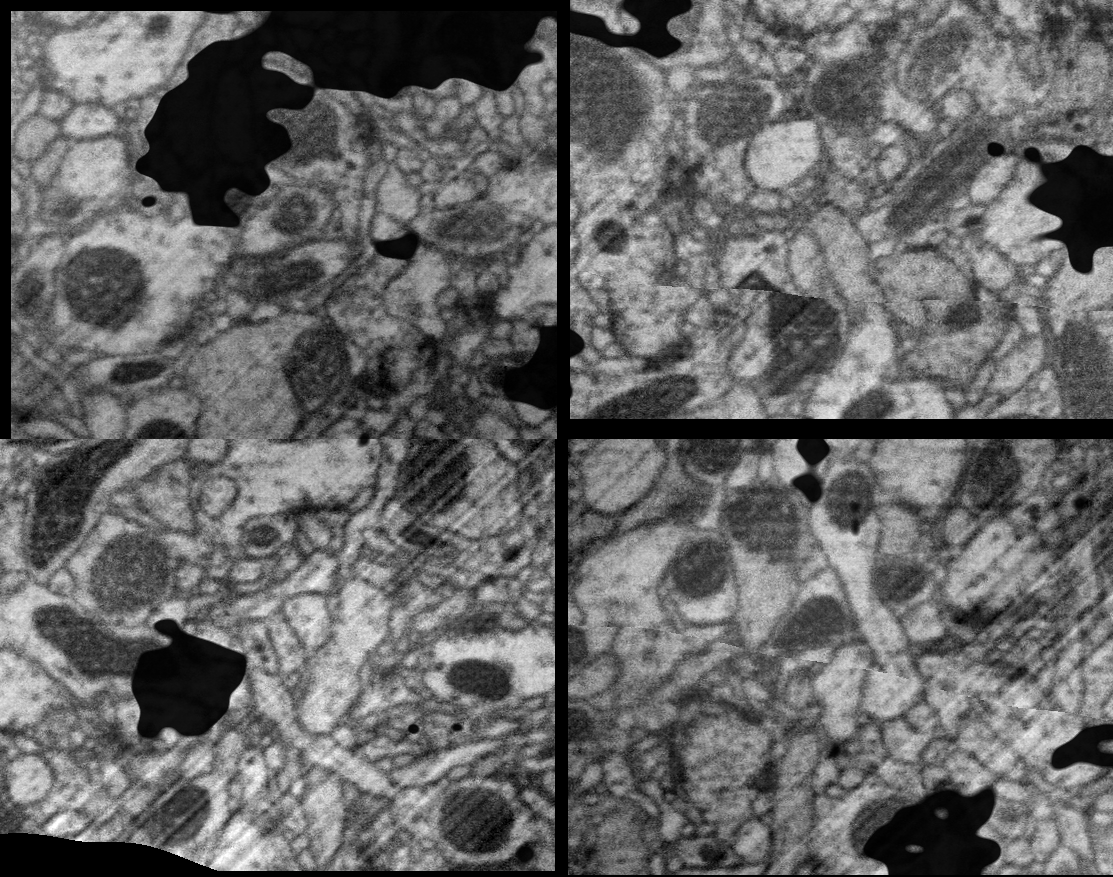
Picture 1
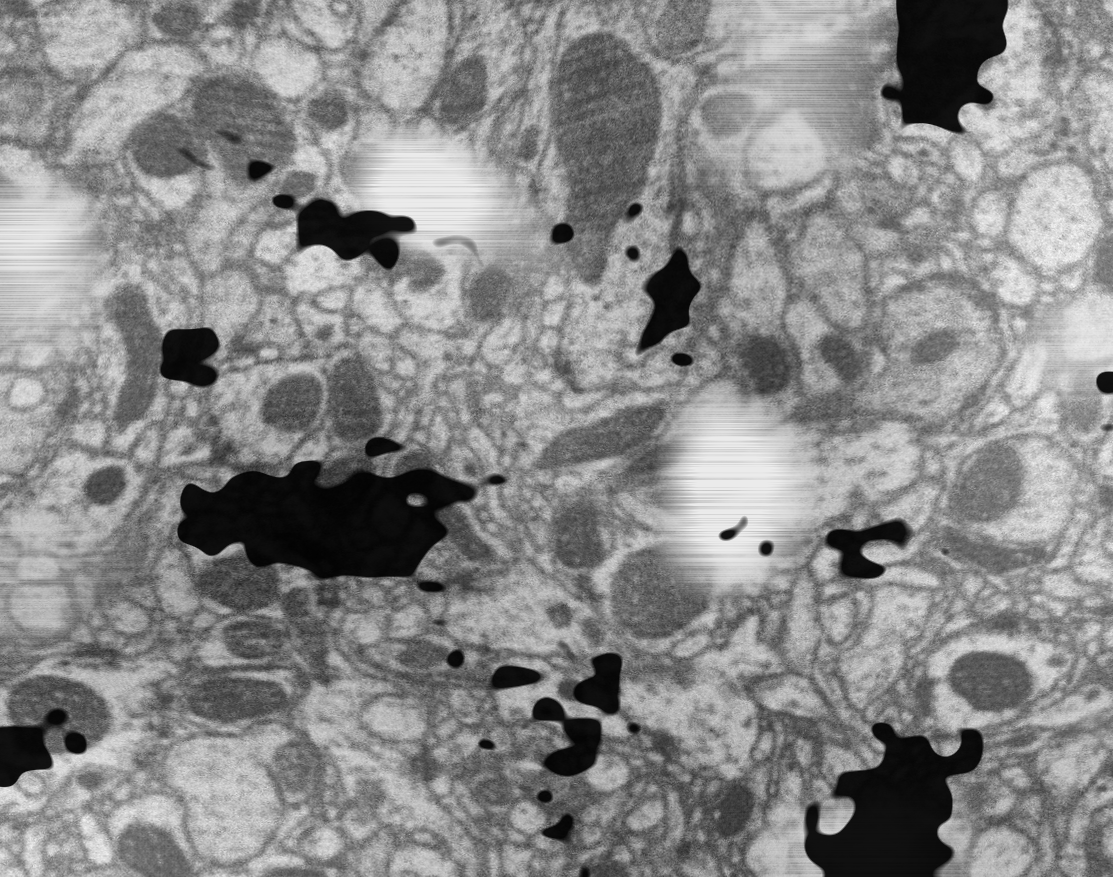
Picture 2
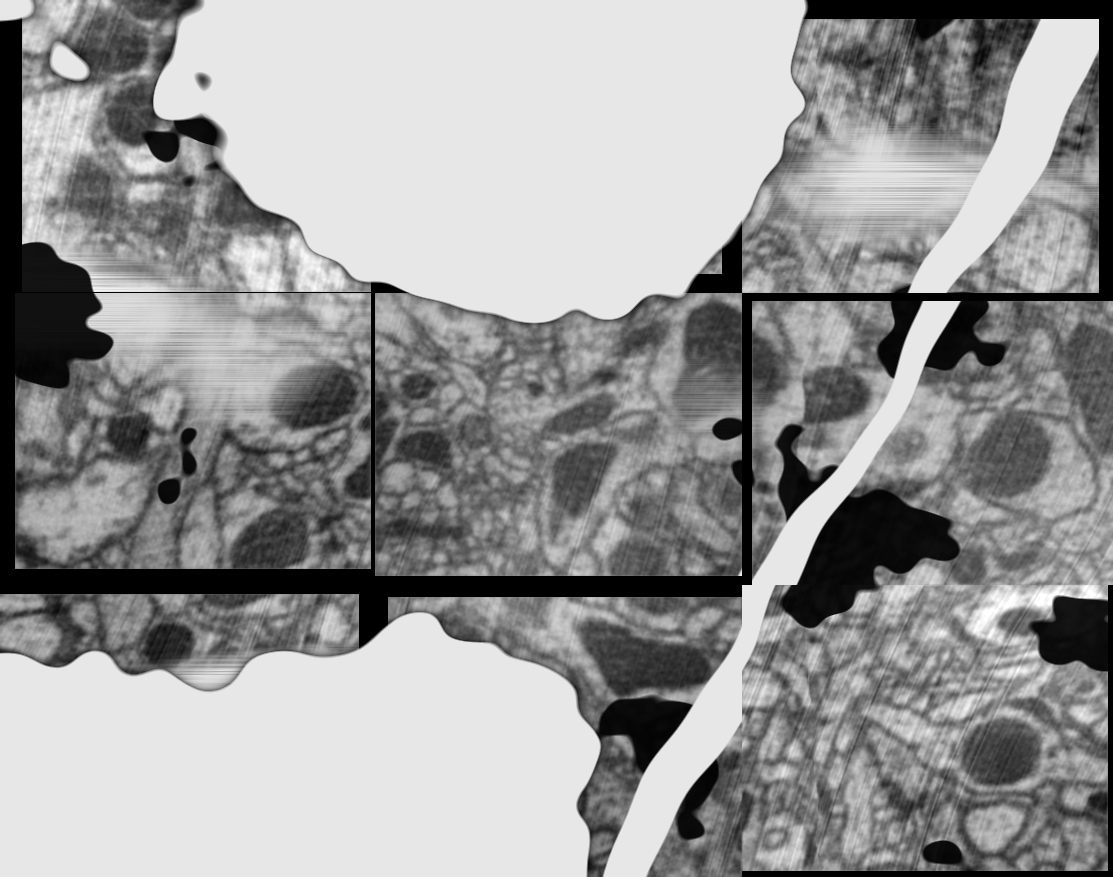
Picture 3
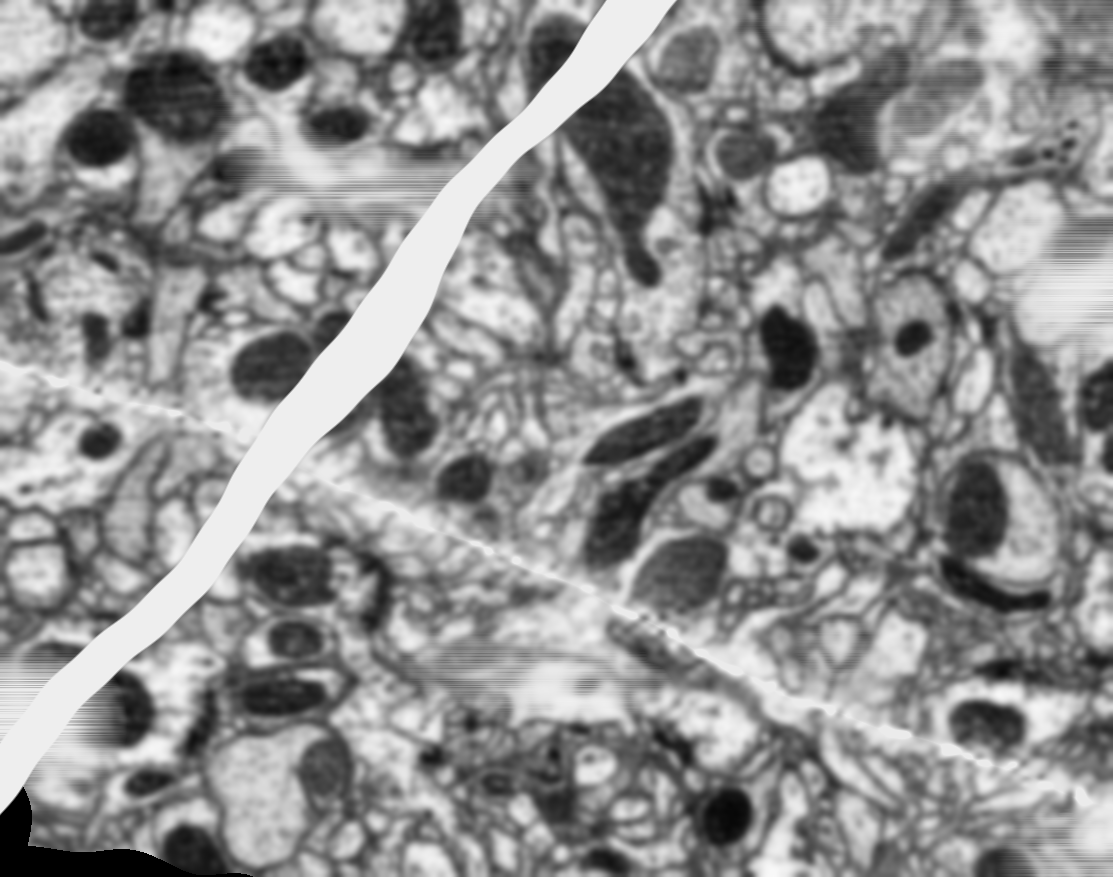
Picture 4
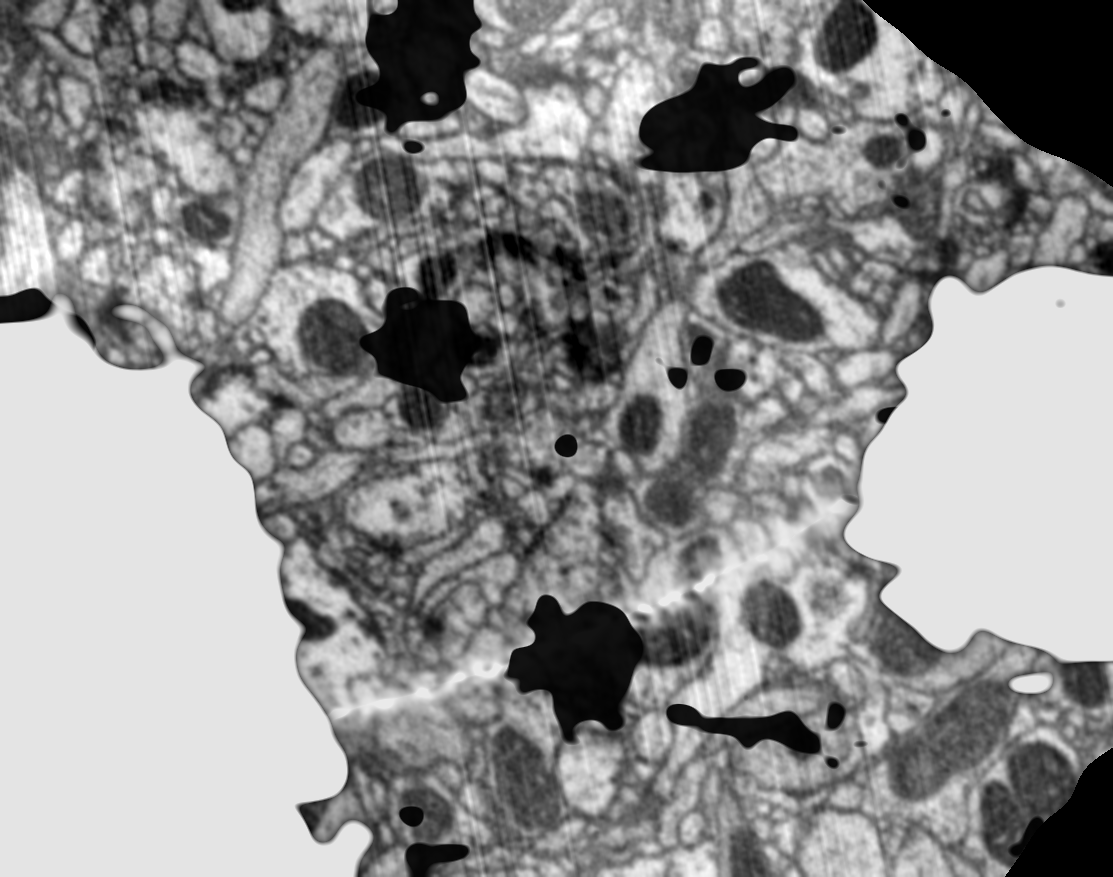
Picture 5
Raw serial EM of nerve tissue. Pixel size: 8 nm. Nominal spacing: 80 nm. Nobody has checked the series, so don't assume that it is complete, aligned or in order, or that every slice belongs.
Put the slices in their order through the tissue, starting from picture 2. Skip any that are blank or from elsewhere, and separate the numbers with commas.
2, 4, 1, 3, 5

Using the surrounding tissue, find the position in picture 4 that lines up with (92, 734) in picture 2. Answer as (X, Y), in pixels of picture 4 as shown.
(139, 734)

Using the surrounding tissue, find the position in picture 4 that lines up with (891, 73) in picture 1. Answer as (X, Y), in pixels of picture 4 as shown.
(891, 114)

